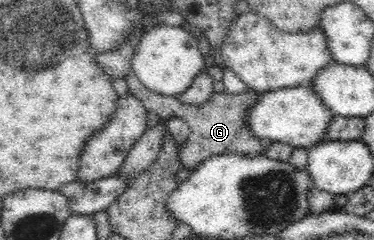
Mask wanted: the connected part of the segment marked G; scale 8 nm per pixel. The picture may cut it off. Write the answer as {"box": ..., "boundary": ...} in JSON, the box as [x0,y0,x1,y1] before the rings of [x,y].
{"box":[124,73,273,170],"boundary":[[[128,73],[124,81],[128,91],[140,98],[147,111],[154,111],[160,119],[167,120],[170,116],[183,119],[189,125],[188,139],[179,145],[178,155],[182,169],[194,170],[202,161],[209,157],[237,153],[238,155],[258,155],[273,142],[252,135],[247,126],[247,111],[255,104],[258,91],[248,89],[239,94],[213,93],[202,105],[186,105],[175,97],[165,96],[146,89],[144,84]]]}

